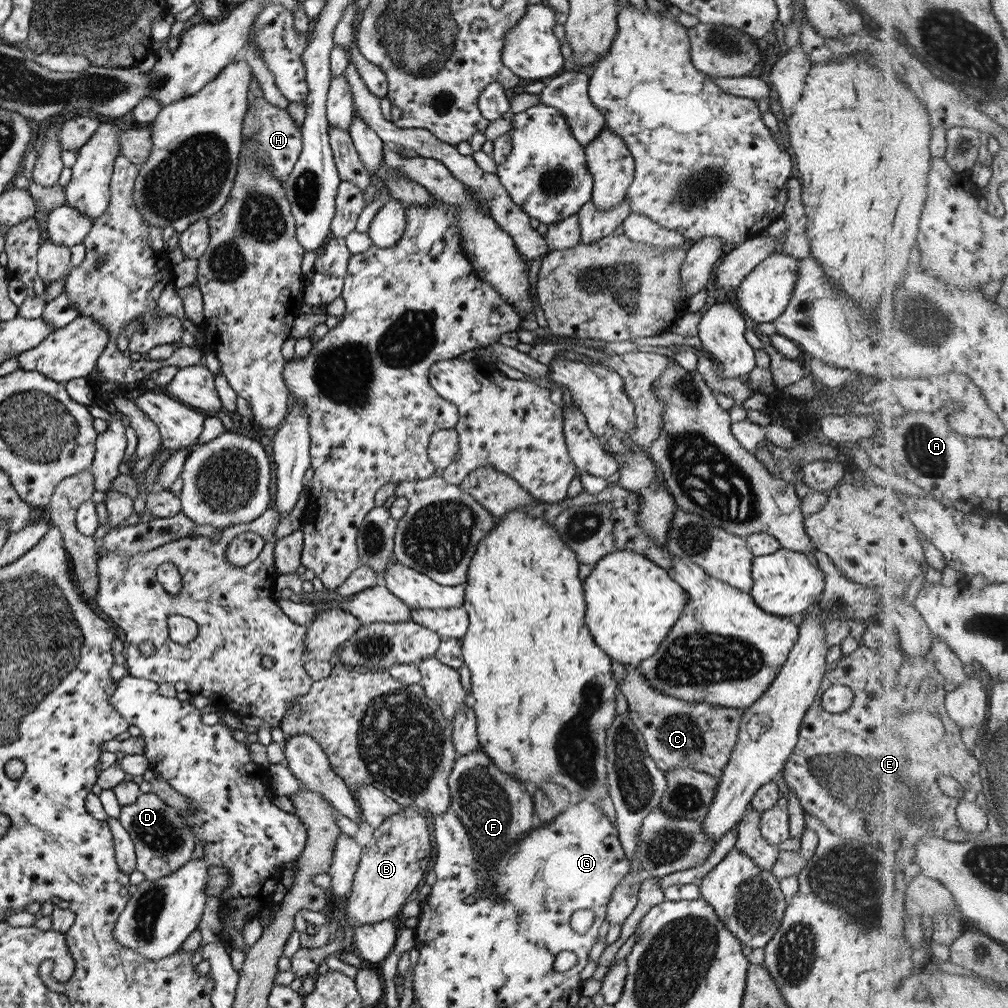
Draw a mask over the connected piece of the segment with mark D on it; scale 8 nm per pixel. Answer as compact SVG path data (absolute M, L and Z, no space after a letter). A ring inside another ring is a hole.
M151 792L142 793L131 804L120 806L118 821L134 844L135 870L143 874L144 880L170 875L191 858L196 840L182 813Z

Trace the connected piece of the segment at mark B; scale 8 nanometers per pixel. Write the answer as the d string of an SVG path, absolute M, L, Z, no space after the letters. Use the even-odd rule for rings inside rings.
M414 806L400 807L373 831L371 839L362 848L352 887L346 896L347 903L341 904L346 922L343 927L347 934L351 935L352 928L357 925L371 924L400 915L399 909L406 904L407 896L417 888L429 864L431 840L428 818Z

